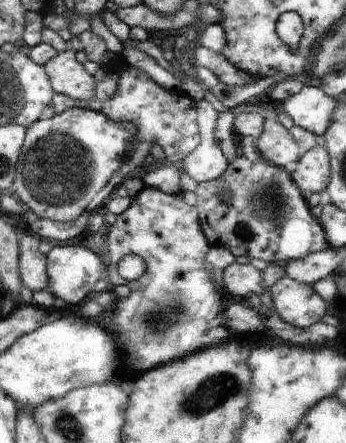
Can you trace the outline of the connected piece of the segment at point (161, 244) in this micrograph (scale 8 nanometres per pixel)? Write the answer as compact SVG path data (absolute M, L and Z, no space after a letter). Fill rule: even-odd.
M143 186L132 199L132 205L117 215L109 227L107 281L111 287L123 284L130 287L130 295L117 300L117 313L113 311L115 319L111 319L111 331L117 335L117 345L123 347L127 365L144 373L199 351L209 323L221 313L221 299L207 273L205 255L211 248L197 223L197 208L187 205L181 194L171 195ZM129 254L138 255L147 265L147 271L137 281L125 281L118 275L117 264Z

